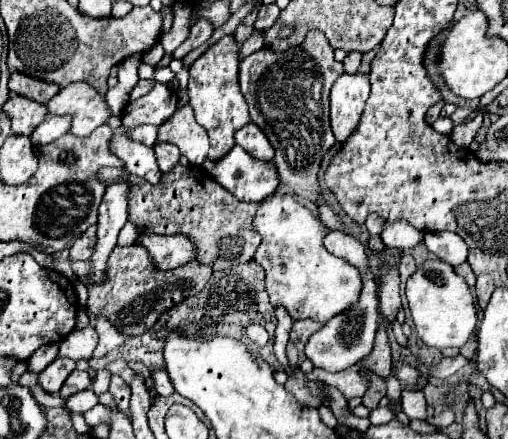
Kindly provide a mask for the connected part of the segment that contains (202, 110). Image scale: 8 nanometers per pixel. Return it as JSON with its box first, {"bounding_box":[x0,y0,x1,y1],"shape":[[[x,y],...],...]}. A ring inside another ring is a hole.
{"bounding_box":[188,36,250,160],"shape":[[[224,36],[216,44],[212,44],[192,66],[190,66],[190,82],[188,82],[188,96],[194,108],[196,122],[206,128],[210,136],[210,152],[208,158],[216,160],[228,154],[228,150],[236,144],[234,134],[244,124],[250,122],[248,118],[248,104],[238,86],[238,42],[234,36]]]}

